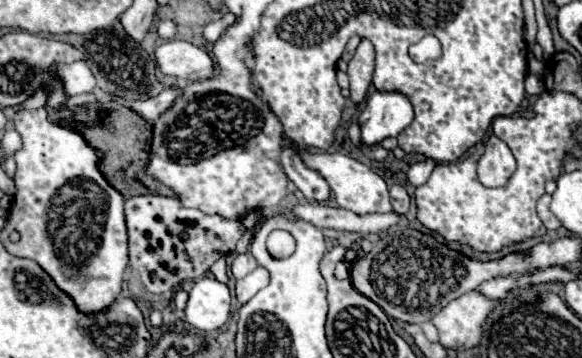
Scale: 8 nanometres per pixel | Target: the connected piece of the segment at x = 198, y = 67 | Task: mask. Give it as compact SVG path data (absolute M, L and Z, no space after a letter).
M165 41L161 47L157 47L155 57L165 75L175 75L187 81L203 81L215 75L213 57L189 41Z

